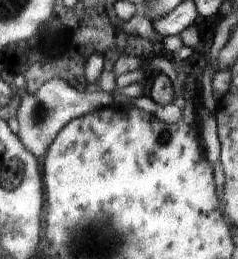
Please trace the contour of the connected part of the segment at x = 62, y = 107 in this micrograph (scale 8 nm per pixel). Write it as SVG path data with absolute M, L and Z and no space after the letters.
M58 78L48 81L36 94L24 91L20 96L19 102L21 105L17 116L20 124L18 134L25 142L28 150L38 158L47 156L50 147L54 144L60 132L73 120L98 109L106 110L106 108L116 105L112 92L80 92L69 82Z

